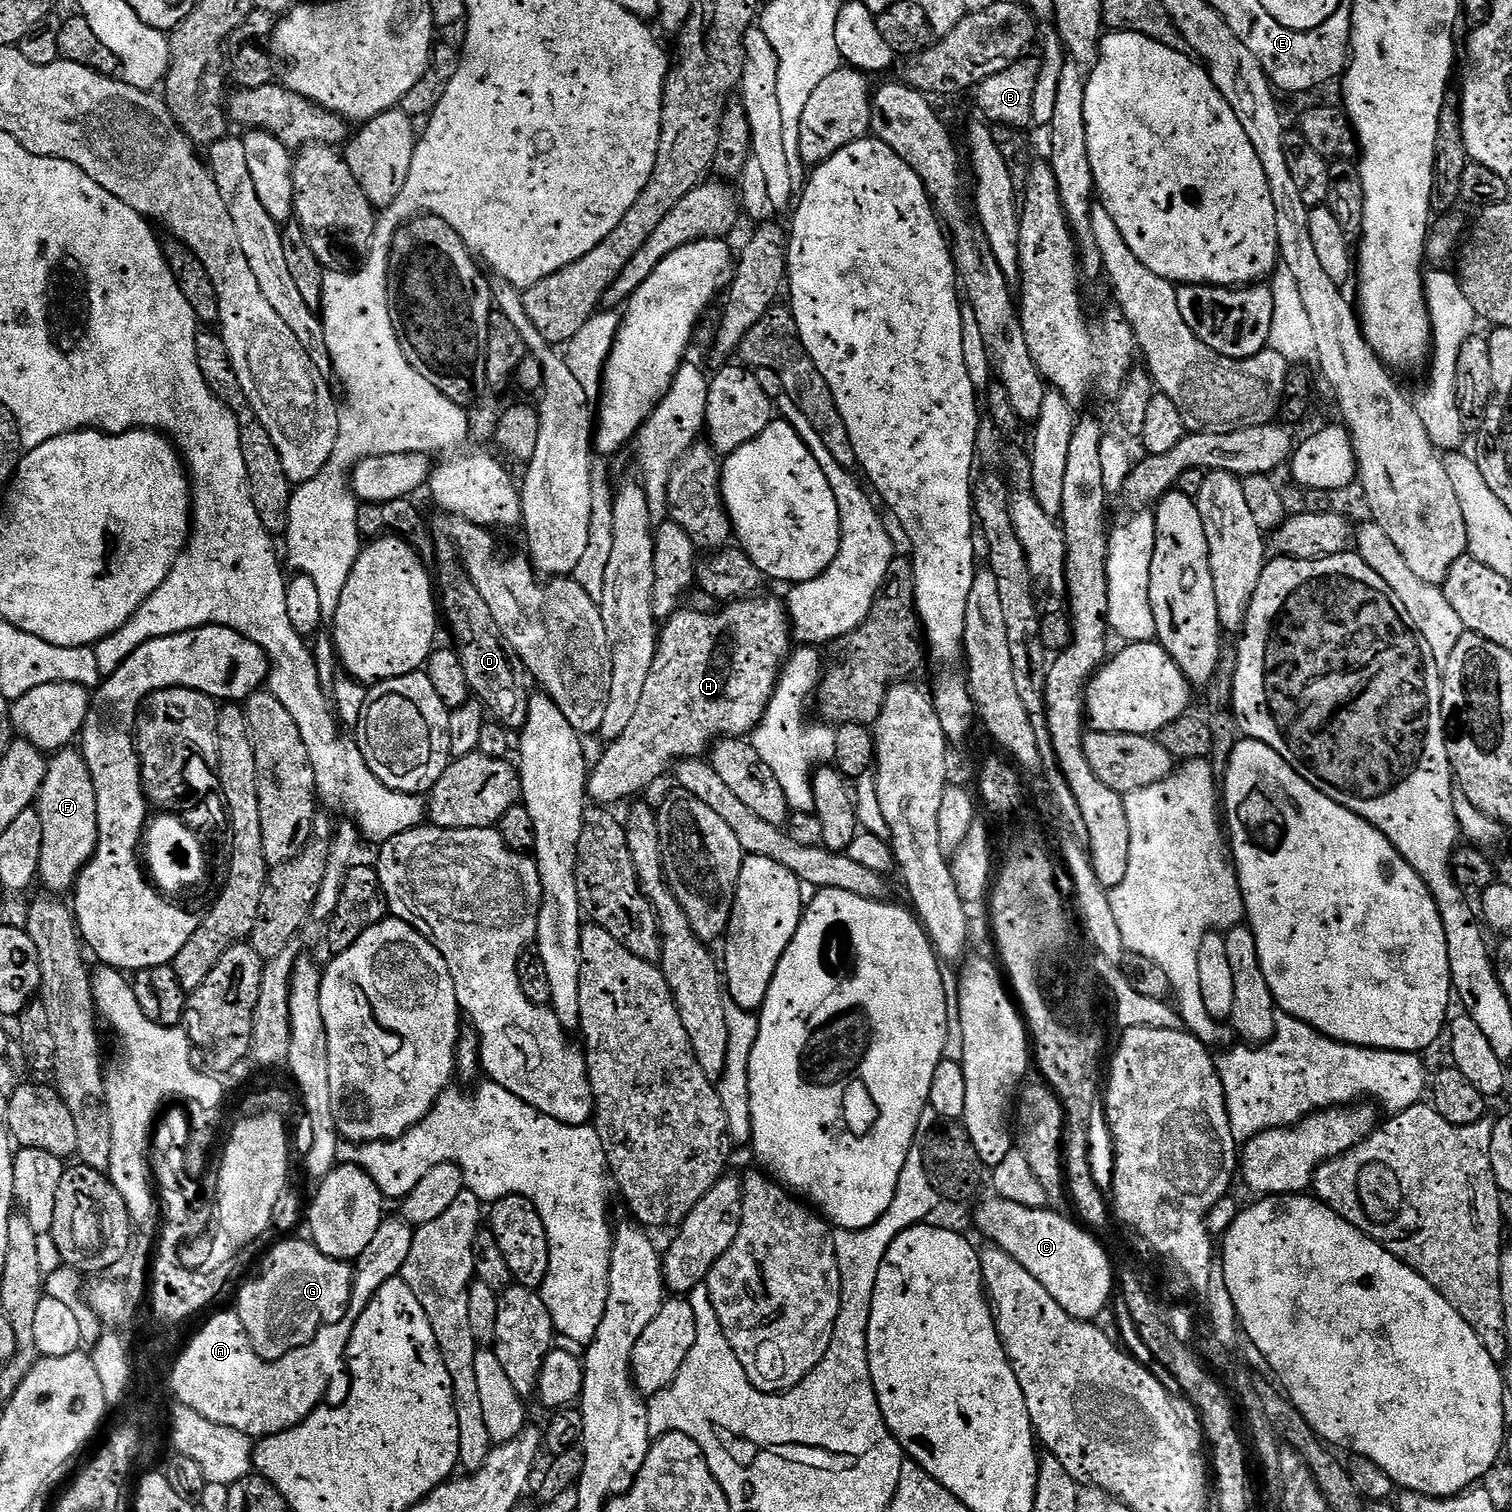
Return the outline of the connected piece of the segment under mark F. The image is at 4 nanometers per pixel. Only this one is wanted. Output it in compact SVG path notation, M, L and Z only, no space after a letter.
M69 746L48 760L46 778L34 807L42 818L39 883L44 883L49 893L64 894L60 892L67 888L69 891L75 885L98 842L98 798L94 794L94 778L90 778L83 751Z

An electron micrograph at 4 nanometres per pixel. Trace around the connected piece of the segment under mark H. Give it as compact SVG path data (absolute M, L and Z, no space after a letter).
M753 598L750 600L737 600L735 602L728 602L723 605L724 608L721 612L684 612L685 610L677 610L672 613L671 616L667 617L663 621L662 627L659 629L658 632L658 639L656 642L656 653L654 654L654 666L650 666L650 675L646 677L646 687L642 689L642 698L638 701L638 711L634 713L634 719L631 720L630 726L626 726L626 730L622 730L622 734L620 735L617 740L611 741L607 745L608 748L605 750L604 753L600 756L600 761L593 763L591 765L589 774L588 774L588 794L587 799L589 801L595 802L597 805L600 806L616 806L612 804L616 804L619 800L628 800L631 801L633 798L631 796L636 796L639 794L643 788L648 788L651 786L652 783L655 782L656 779L659 778L660 775L663 774L664 771L671 769L673 765L681 760L694 760L700 757L703 757L705 753L711 749L713 743L718 740L723 740L725 738L744 738L747 737L749 734L755 732L756 728L760 725L760 719L764 716L764 710L767 708L768 703L772 700L772 696L776 692L776 684L780 680L780 673L783 672L785 664L788 662L788 658L790 655L790 647L788 648L788 644L790 645L790 621L788 618L788 613L786 611L786 604L783 599L780 600L760 600L761 598Z

